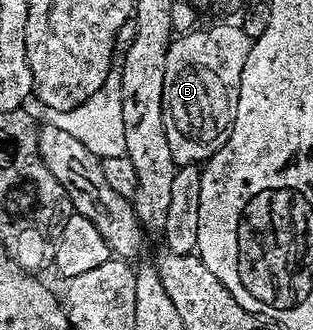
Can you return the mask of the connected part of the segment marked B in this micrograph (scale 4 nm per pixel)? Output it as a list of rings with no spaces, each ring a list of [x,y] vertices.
[[[241,23],[214,24],[211,28],[190,30],[187,36],[171,39],[164,62],[164,98],[162,113],[168,134],[168,150],[172,150],[175,165],[197,164],[215,156],[228,142],[232,126],[236,122],[236,106],[240,98],[240,78],[244,74],[244,62],[248,62],[251,41],[244,34]]]

